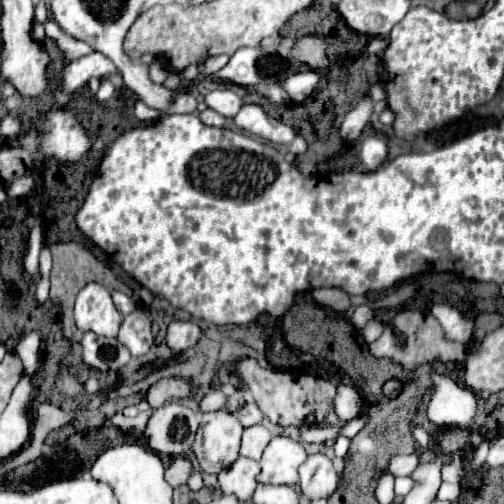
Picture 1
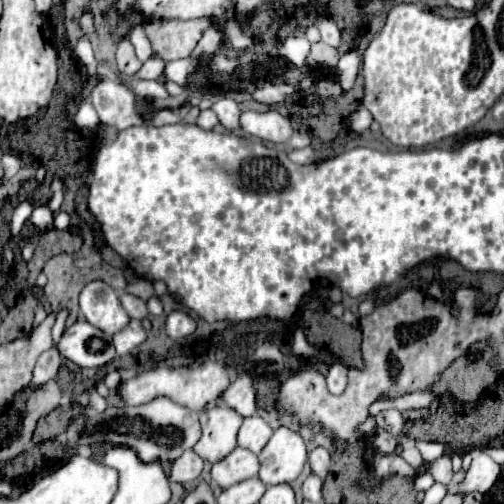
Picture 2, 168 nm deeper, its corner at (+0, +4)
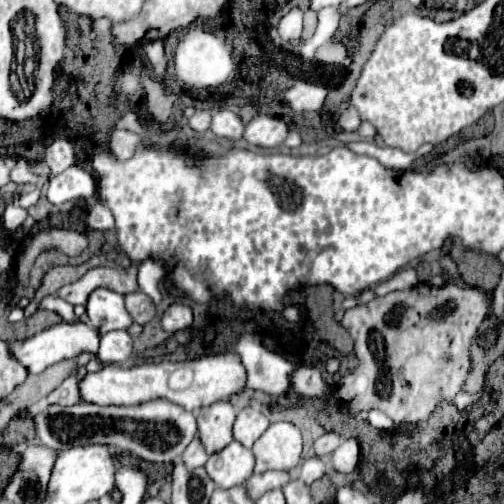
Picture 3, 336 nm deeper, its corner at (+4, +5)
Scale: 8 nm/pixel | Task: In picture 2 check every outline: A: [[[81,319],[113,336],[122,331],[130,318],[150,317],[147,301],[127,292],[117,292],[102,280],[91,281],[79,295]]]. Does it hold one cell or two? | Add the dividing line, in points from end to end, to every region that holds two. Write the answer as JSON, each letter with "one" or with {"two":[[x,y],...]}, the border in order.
{"A":{"two":[[118,293],[120,305],[130,317]]}}

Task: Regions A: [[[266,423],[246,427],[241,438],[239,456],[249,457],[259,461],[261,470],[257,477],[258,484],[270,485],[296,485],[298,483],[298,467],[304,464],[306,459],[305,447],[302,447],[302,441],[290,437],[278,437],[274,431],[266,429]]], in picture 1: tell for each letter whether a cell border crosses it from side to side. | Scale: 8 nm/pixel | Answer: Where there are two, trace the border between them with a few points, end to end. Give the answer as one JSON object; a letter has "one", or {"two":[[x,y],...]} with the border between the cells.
{"A":{"two":[[275,434],[263,449],[259,460]]}}

